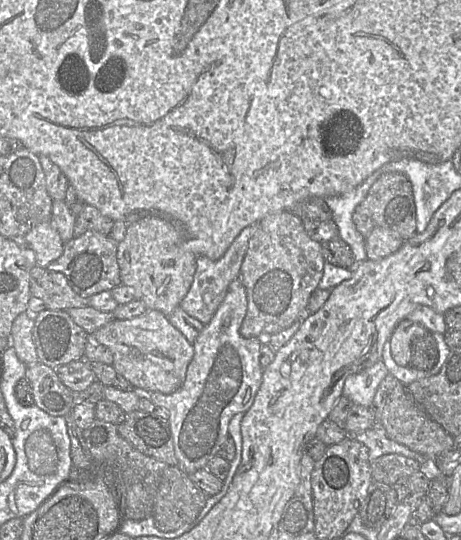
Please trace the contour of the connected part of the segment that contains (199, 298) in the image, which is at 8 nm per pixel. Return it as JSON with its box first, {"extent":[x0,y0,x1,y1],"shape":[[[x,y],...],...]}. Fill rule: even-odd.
{"extent":[180,223,258,325],"shape":[[[258,223],[245,227],[234,239],[224,255],[218,260],[214,261],[202,255],[197,256],[197,266],[192,285],[180,303],[181,308],[188,315],[202,322],[204,325],[211,321],[223,302],[230,283],[239,278],[240,268],[247,252],[249,241],[257,229]]]}

